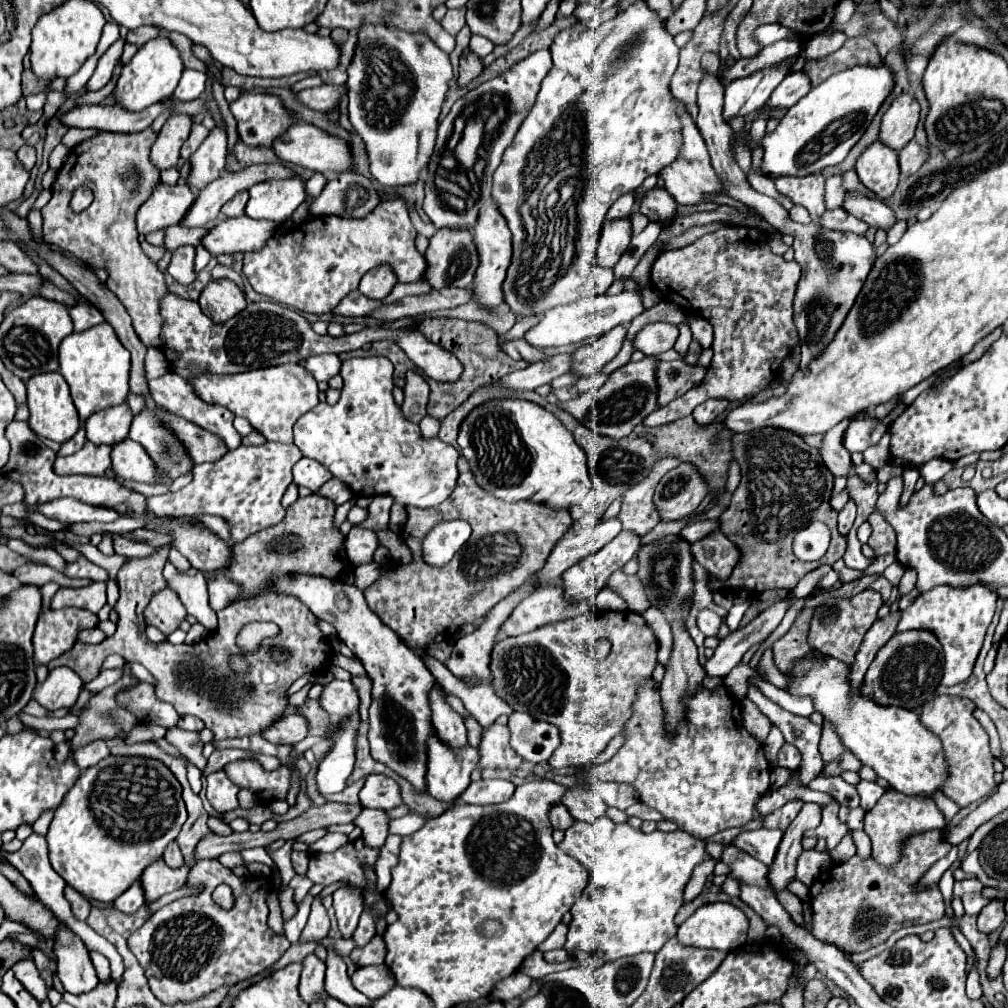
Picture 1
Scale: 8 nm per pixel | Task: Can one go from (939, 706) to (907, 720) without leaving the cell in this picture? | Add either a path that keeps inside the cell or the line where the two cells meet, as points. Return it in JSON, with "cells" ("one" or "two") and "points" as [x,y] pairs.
{"cells":"two","points":[[918,711],[920,721],[942,740],[949,773],[943,792]]}

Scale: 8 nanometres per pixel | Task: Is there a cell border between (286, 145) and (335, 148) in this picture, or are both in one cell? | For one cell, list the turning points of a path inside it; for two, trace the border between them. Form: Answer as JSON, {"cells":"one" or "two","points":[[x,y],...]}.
{"cells":"one","points":[[311,141]]}

